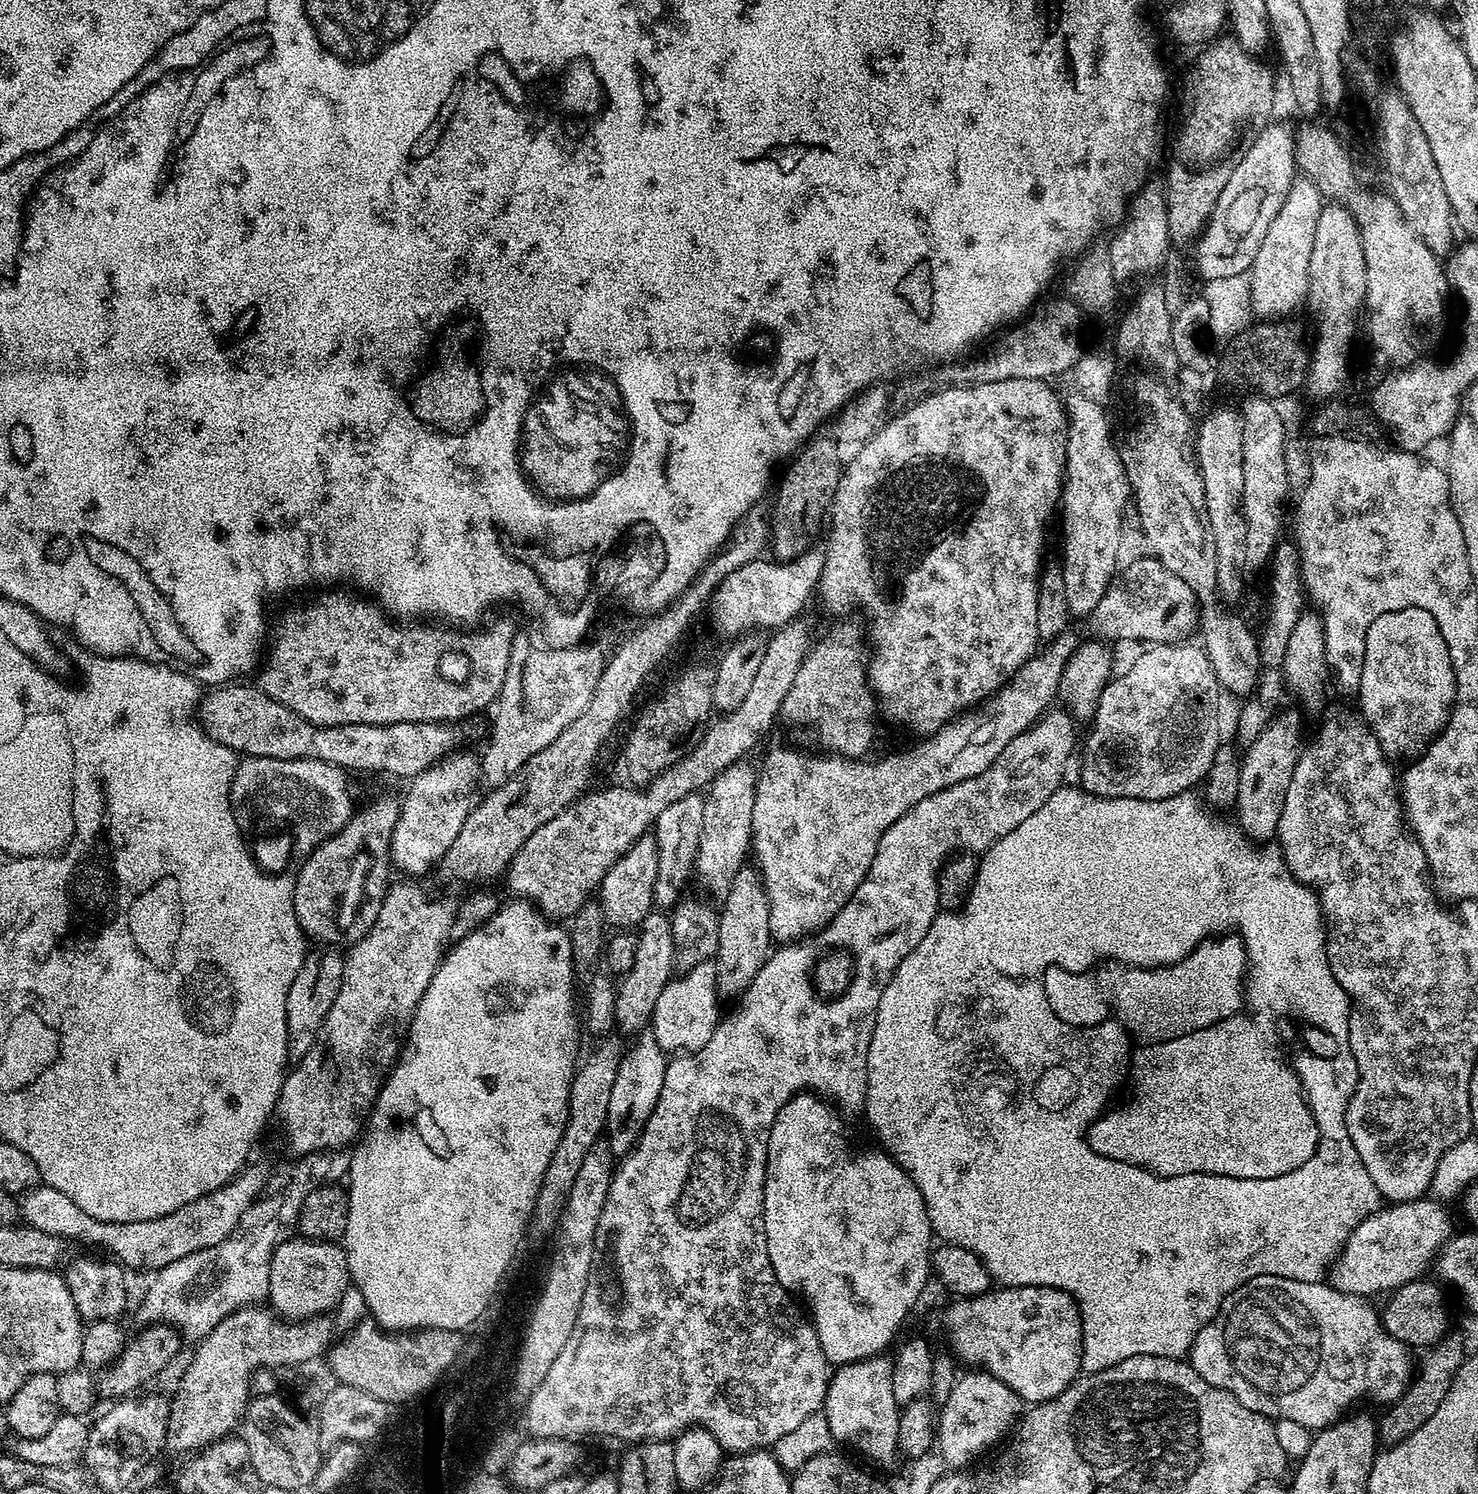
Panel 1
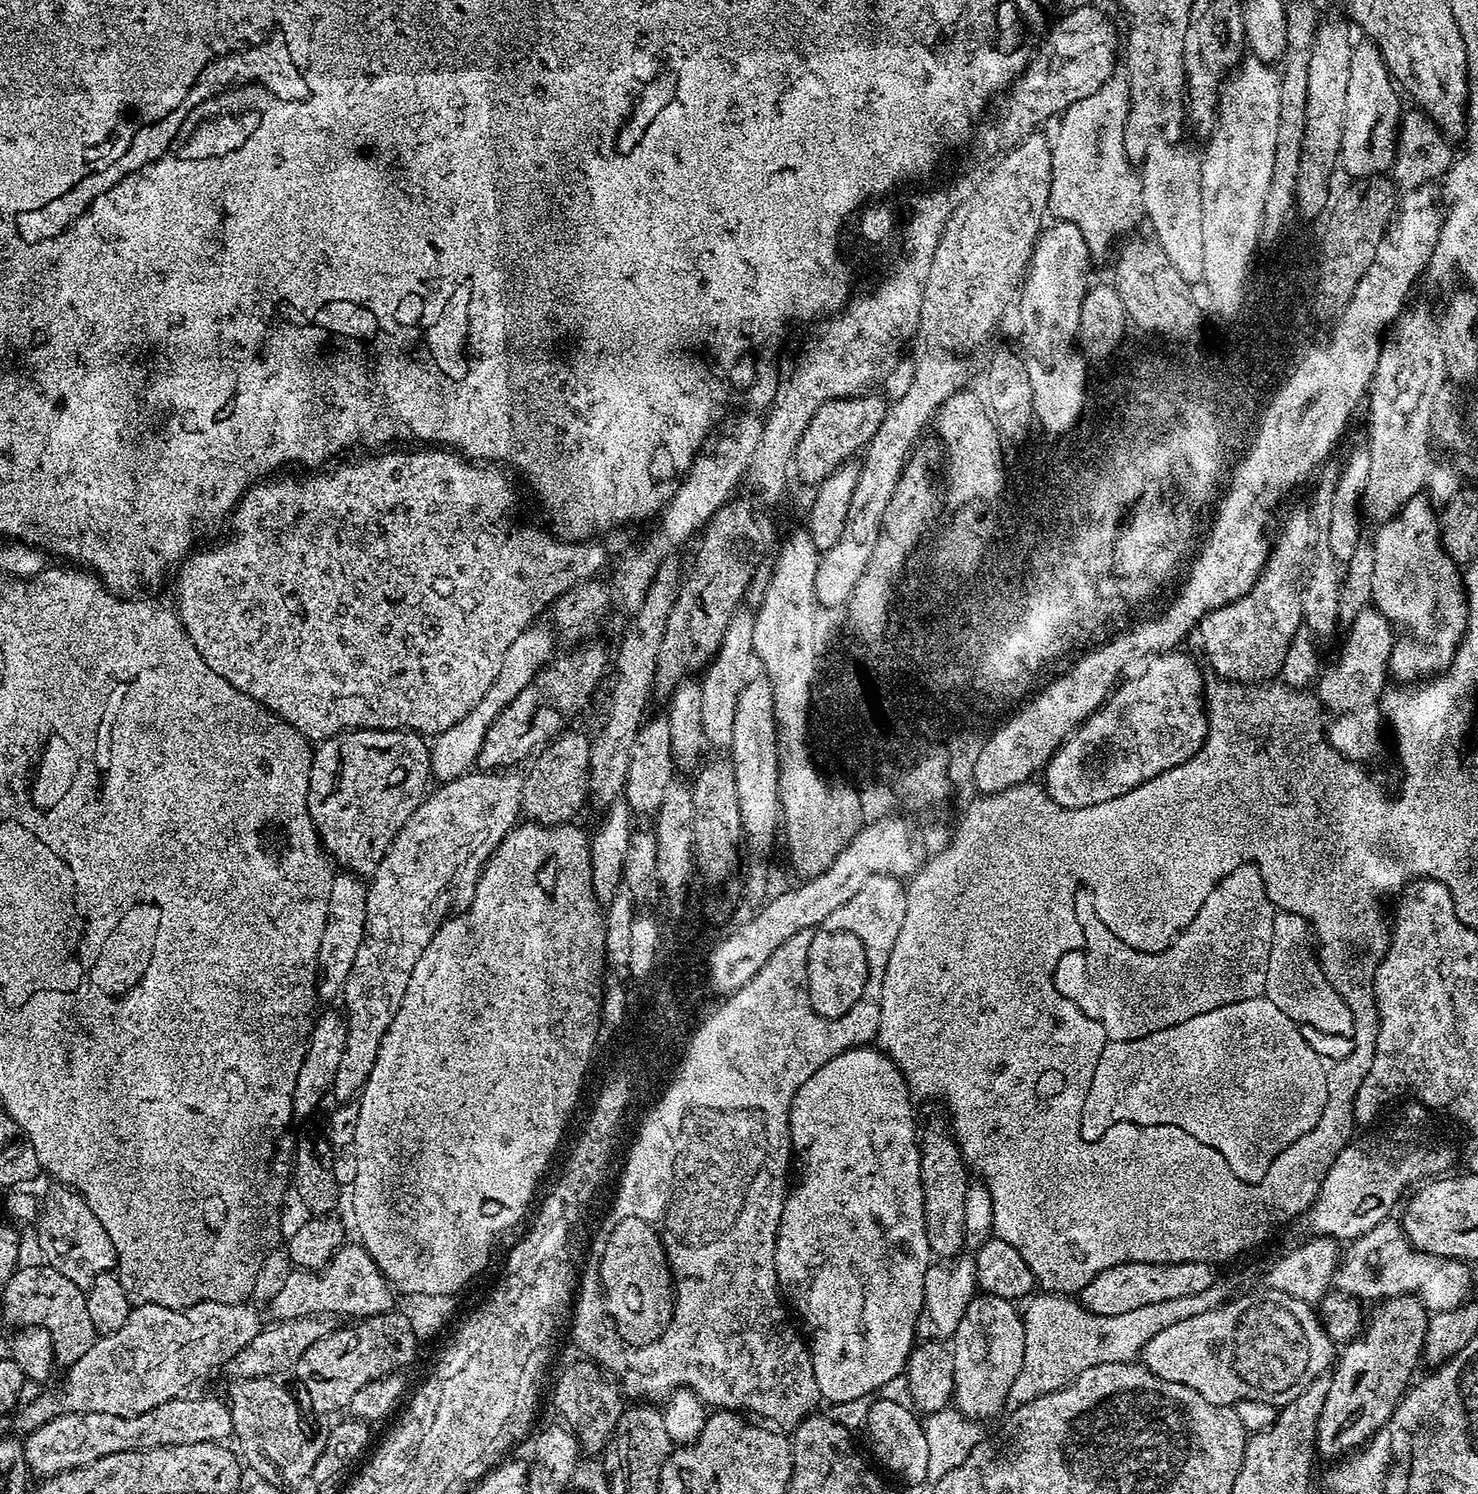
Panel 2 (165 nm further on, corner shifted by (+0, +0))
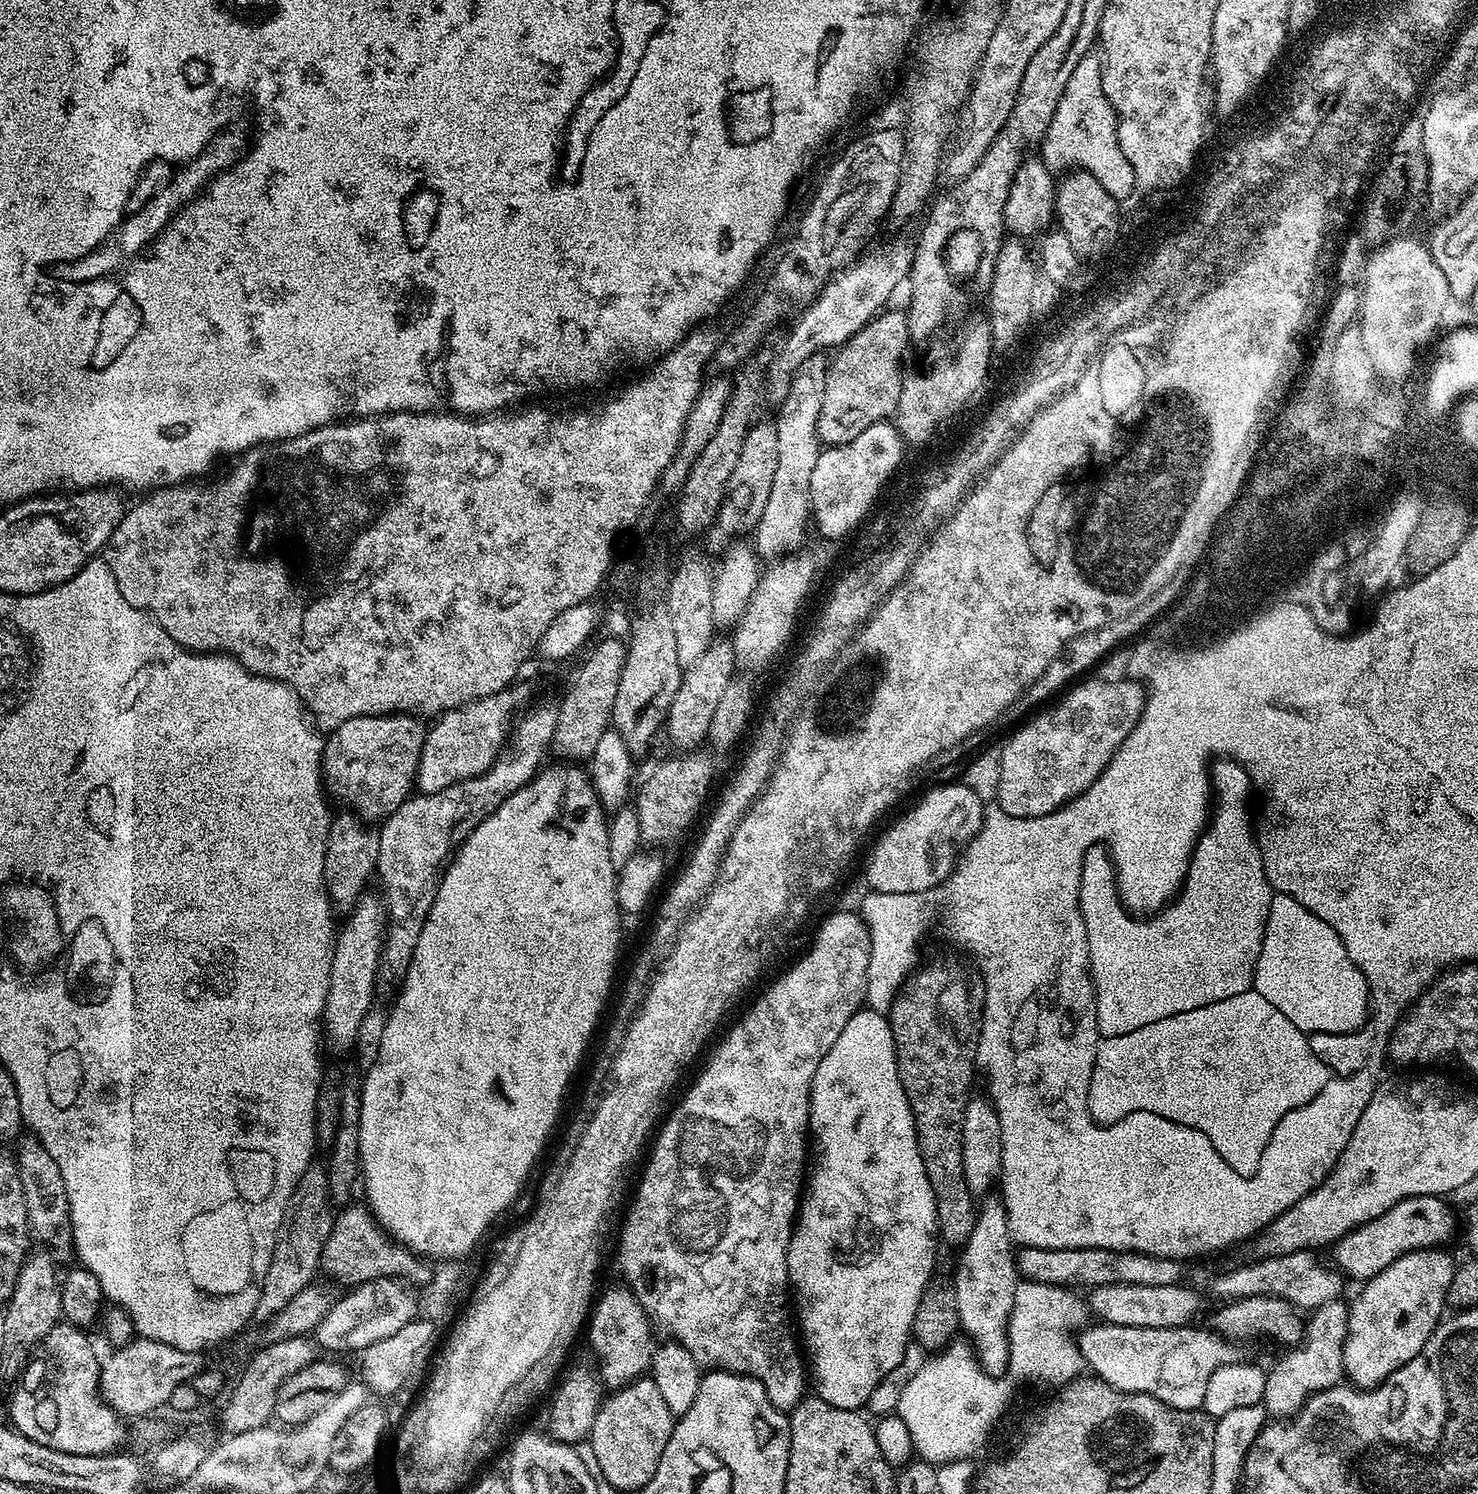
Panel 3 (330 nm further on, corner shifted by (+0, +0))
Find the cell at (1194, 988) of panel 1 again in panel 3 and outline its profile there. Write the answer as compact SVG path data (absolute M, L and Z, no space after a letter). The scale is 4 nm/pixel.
M1227 758L1217 759L1211 765L1210 779L1215 792L1214 811L1207 823L1207 836L1196 852L1184 897L1165 904L1159 912L1147 918L1137 918L1120 901L1111 853L1091 847L1085 854L1080 906L1082 922L1088 922L1087 967L1096 992L1101 1037L1130 1034L1130 1030L1142 1030L1142 1026L1150 1026L1150 1022L1159 1022L1161 1018L1170 1018L1170 1014L1198 1010L1198 1006L1206 1006L1222 998L1234 998L1234 994L1242 994L1253 987L1267 912L1274 895L1273 886L1264 873L1258 836L1254 831L1254 816L1252 820L1254 785L1246 769L1236 760Z

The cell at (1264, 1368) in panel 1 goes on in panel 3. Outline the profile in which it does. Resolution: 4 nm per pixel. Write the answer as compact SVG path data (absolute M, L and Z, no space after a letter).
M1093 1323L1079 1333L1078 1343L1080 1352L1084 1355L1085 1365L1099 1379L1105 1380L1123 1392L1141 1392L1150 1394L1166 1406L1186 1410L1187 1412L1199 1409L1204 1403L1206 1382L1214 1370L1224 1364L1237 1363L1237 1345L1217 1335L1207 1327L1185 1326L1183 1328L1139 1328L1138 1326L1122 1326L1121 1324Z

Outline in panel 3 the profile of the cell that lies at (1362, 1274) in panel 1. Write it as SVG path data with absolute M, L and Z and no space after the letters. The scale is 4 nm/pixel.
M1183 1283L1174 1286L1138 1286L1106 1284L1087 1293L1086 1304L1091 1315L1105 1324L1138 1326L1139 1328L1183 1328L1191 1325L1200 1312L1200 1296Z

